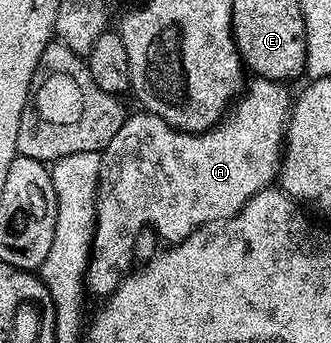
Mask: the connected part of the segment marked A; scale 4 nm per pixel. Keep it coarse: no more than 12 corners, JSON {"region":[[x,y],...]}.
{"region":[[252,81],[182,133],[137,111],[101,152],[84,282],[275,184],[292,93]]}

